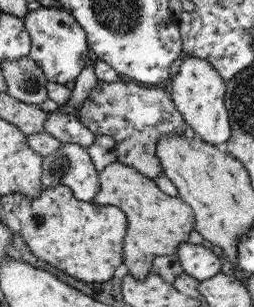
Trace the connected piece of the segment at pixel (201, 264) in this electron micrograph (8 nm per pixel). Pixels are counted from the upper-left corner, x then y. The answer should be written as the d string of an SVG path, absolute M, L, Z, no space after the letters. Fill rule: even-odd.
M182 243L176 248L174 255L178 258L183 272L197 282L212 278L212 275L220 273L222 269L222 261L218 256L202 245Z

